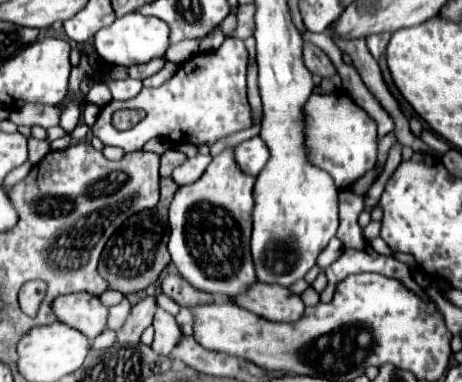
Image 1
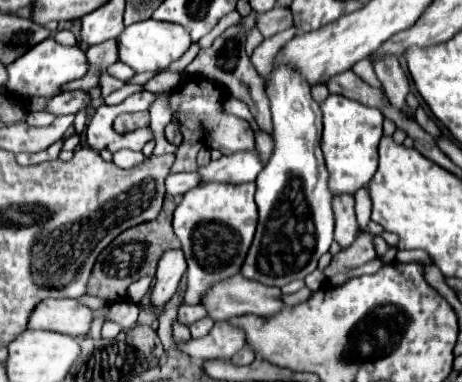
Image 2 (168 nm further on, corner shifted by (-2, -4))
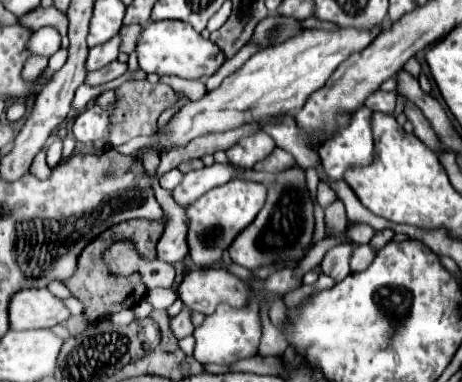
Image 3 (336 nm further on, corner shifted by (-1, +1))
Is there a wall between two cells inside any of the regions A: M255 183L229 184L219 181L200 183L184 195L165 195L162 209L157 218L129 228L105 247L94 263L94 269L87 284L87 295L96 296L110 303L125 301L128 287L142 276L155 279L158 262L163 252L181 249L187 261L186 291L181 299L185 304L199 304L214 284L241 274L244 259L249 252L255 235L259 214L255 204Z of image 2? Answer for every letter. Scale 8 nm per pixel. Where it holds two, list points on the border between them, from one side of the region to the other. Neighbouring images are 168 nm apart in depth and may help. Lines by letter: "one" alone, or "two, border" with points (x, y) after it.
A: two, border (180, 196), (172, 212), (172, 229), (181, 248)

